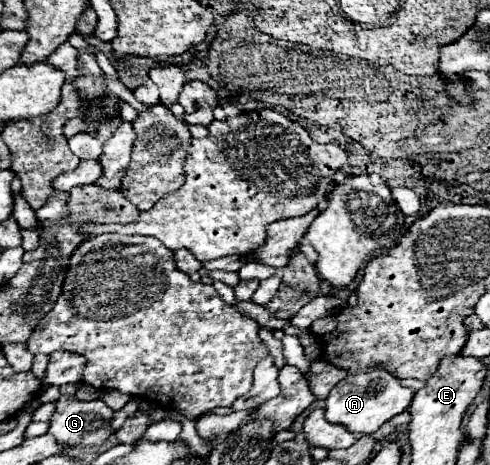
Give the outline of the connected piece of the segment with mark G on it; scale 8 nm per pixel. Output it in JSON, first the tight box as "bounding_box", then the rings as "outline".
{"bounding_box":[50,395,114,447],"outline":[[[62,395],[50,423],[50,435],[64,447],[100,445],[110,437],[114,411],[104,401],[80,401],[76,395]]]}

